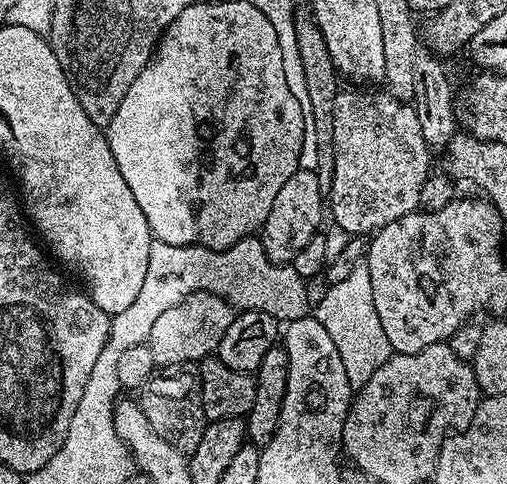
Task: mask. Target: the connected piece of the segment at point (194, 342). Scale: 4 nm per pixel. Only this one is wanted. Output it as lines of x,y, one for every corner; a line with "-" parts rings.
190,292
184,300
177,302
177,306
169,306
169,310
165,310
165,314
160,314
157,322
153,322
153,330
149,330
146,343
147,349
159,366
187,366
190,360
198,362
218,353
221,338
225,338
225,330
229,330
236,315
230,299
212,292

